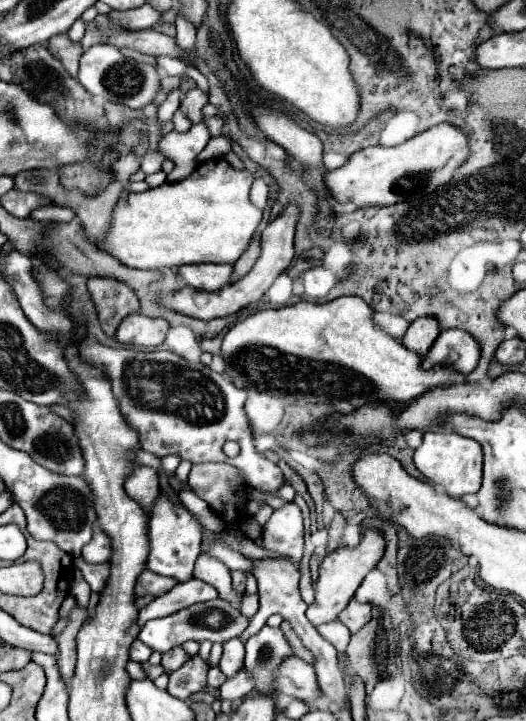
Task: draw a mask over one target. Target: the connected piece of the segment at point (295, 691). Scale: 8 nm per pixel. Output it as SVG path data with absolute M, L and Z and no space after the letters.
M296 655L286 657L278 665L274 673L274 689L284 695L296 697L304 703L310 703L312 699L320 695L320 689L316 685L314 667Z

